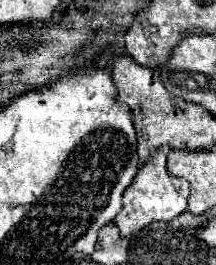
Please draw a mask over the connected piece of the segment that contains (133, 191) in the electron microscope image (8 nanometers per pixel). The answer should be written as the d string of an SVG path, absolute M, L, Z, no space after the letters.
M155 152L147 162L139 166L139 172L133 178L131 186L127 186L127 190L123 192L123 208L113 218L113 222L119 226L121 236L131 236L141 228L149 226L151 222L169 222L183 214L187 210L187 198L189 198L187 182L183 182L183 178L167 174L165 154Z

